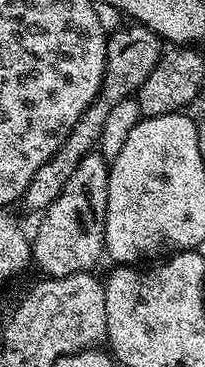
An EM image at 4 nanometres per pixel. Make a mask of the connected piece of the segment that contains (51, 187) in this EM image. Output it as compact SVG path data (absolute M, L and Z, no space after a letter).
M141 25L129 26L118 29L123 31L118 31L115 35L113 32L106 40L106 72L92 105L88 105L88 109L80 113L80 121L72 125L72 133L64 137L60 149L56 149L56 153L52 153L52 157L48 157L48 161L44 161L40 169L36 169L32 181L28 181L28 189L21 198L21 202L26 203L28 210L42 213L50 206L50 203L60 197L61 191L71 180L72 173L79 168L80 161L97 148L100 133L104 133L104 124L112 105L137 93L140 85L144 85L148 73L152 73L154 66L161 60L164 54L164 43L159 39L158 34Z

